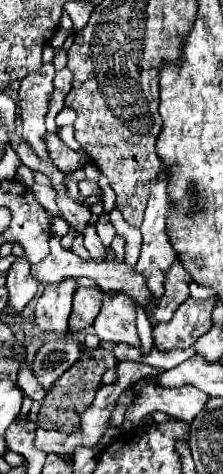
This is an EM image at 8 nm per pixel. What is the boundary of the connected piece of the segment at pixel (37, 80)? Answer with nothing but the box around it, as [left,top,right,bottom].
[19,64,55,158]

